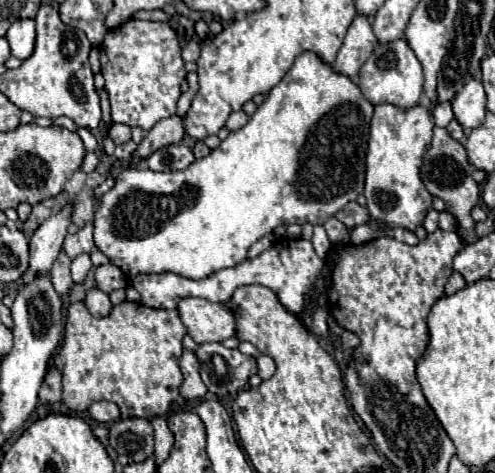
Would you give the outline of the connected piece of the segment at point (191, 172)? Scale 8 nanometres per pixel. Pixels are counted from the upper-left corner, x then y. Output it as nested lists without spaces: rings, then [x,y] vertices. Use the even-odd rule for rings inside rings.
[[[301,53],[293,67],[285,73],[285,77],[267,93],[265,101],[261,107],[257,107],[257,111],[253,113],[253,117],[249,119],[249,123],[245,127],[241,127],[239,131],[229,133],[229,137],[225,141],[221,141],[221,145],[211,151],[207,157],[197,159],[195,163],[191,163],[185,171],[171,171],[171,173],[155,173],[151,169],[135,169],[135,167],[127,167],[117,175],[117,183],[111,191],[107,191],[101,197],[101,203],[97,207],[95,213],[95,245],[101,253],[105,253],[109,257],[109,261],[119,267],[125,277],[131,281],[141,273],[161,273],[161,271],[173,271],[175,275],[187,277],[187,279],[205,279],[221,269],[227,267],[235,267],[237,263],[243,263],[247,259],[247,251],[253,243],[257,243],[261,237],[269,235],[273,229],[281,227],[281,225],[291,225],[291,223],[313,223],[313,225],[323,225],[329,217],[333,217],[339,209],[343,209],[347,203],[355,201],[361,193],[363,193],[363,183],[365,183],[365,151],[367,151],[367,139],[369,139],[369,121],[373,115],[373,105],[365,103],[365,99],[361,99],[361,91],[357,91],[357,85],[345,77],[345,75],[337,75],[327,63],[323,63],[317,55],[313,53]]]

